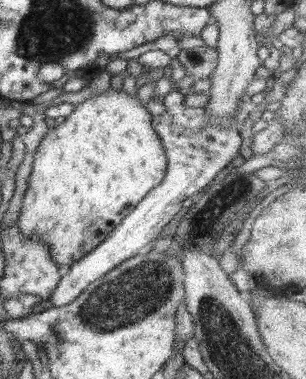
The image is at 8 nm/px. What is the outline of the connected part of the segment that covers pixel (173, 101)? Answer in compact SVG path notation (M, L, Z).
M171 91L164 98L165 113L161 116L157 115L153 119L153 129L160 137L163 147L165 148L165 155L167 158L166 172L163 181L157 185L141 202L133 208L133 211L123 221L121 225L117 225L113 232L111 232L105 241L102 241L95 249L92 249L85 257L70 265L69 271L63 276L53 293L49 297L52 307L61 307L75 301L95 281L115 269L120 263L135 257L147 243L151 243L156 236L161 234L165 225L173 221L173 217L179 213L183 201L187 198L194 198L196 194L203 193L208 189L213 179L217 177L217 173L221 173L232 159L238 157L239 147L241 147L241 135L239 135L239 128L245 123L249 117L249 108L245 106L244 102L237 108L237 113L233 117L233 121L227 127L211 127L207 125L207 113L204 107L185 107L184 93L182 91Z

